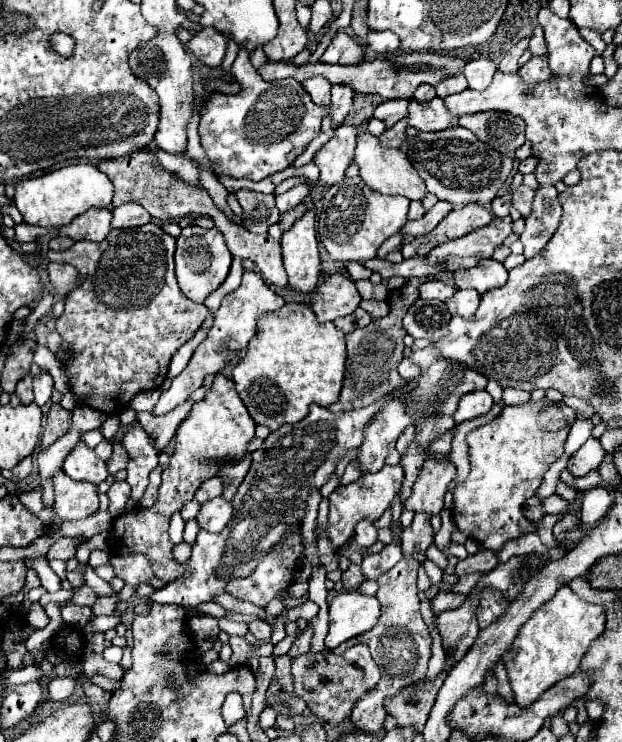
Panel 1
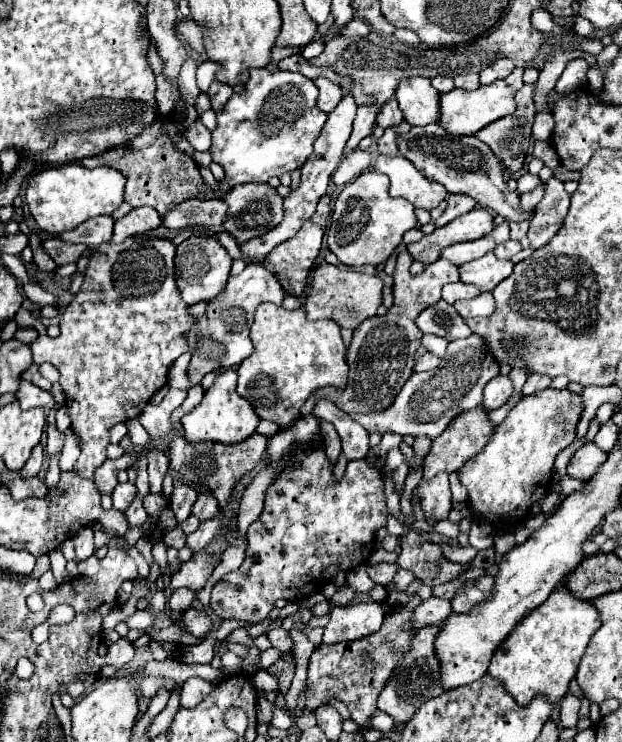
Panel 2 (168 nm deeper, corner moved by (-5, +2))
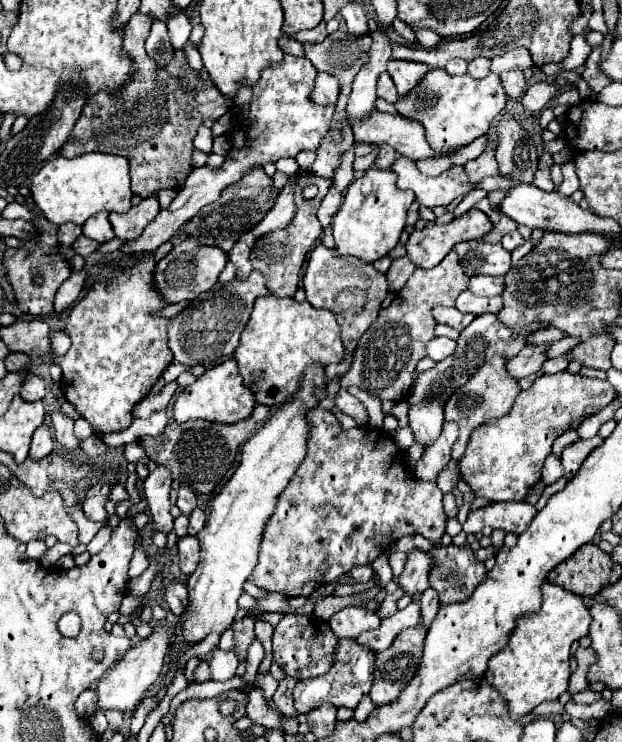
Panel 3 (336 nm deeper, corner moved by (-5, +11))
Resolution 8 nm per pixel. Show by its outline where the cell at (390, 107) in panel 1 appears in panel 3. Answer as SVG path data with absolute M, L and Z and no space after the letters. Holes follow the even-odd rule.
M383 72L379 76L379 84L377 84L377 96L387 100L387 102L395 102L397 100L397 90L395 90L395 84L391 80L391 76L387 72Z

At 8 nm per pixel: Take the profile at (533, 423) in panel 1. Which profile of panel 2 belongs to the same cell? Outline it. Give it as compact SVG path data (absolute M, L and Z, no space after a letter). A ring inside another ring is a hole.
M545 389L523 397L505 421L495 427L481 453L471 457L459 471L459 479L469 495L467 503L475 517L491 525L513 523L527 517L531 505L539 501L551 485L557 453L575 441L579 415L581 395L573 395L567 389Z

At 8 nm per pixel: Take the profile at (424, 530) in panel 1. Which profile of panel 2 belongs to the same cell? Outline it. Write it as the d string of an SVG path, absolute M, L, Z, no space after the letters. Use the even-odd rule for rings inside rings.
M439 473L435 481L419 483L419 497L425 521L443 521L451 511L451 489L449 489L449 475Z

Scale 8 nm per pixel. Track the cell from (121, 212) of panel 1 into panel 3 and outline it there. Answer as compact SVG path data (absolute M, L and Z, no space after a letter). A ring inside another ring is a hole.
M149 196L143 198L137 206L133 206L129 212L125 214L115 214L111 212L109 220L113 224L113 230L117 234L117 238L121 240L133 240L135 236L139 236L143 232L143 228L161 212L161 206L157 202L157 198Z

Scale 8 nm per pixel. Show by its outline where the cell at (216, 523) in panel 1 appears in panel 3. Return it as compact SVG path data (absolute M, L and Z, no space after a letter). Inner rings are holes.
M185 536L177 542L177 558L179 570L185 576L191 576L199 564L199 540L193 536Z

